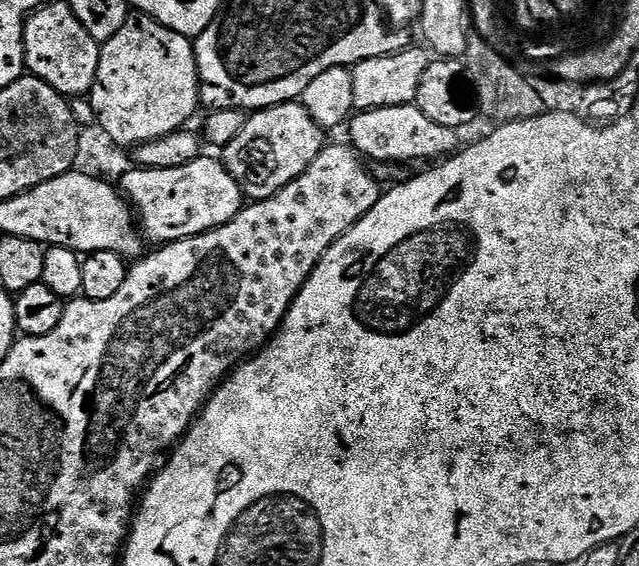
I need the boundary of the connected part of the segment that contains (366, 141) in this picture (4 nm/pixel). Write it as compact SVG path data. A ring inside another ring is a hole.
M416 104L387 106L379 110L357 112L348 121L348 128L350 136L348 139L352 147L356 148L362 157L373 162L390 164L404 164L414 162L413 160L433 162L438 158L445 158L456 153L459 148L458 129L439 126L439 122L431 122L431 118L427 118L427 114L423 114L423 110L419 110Z

